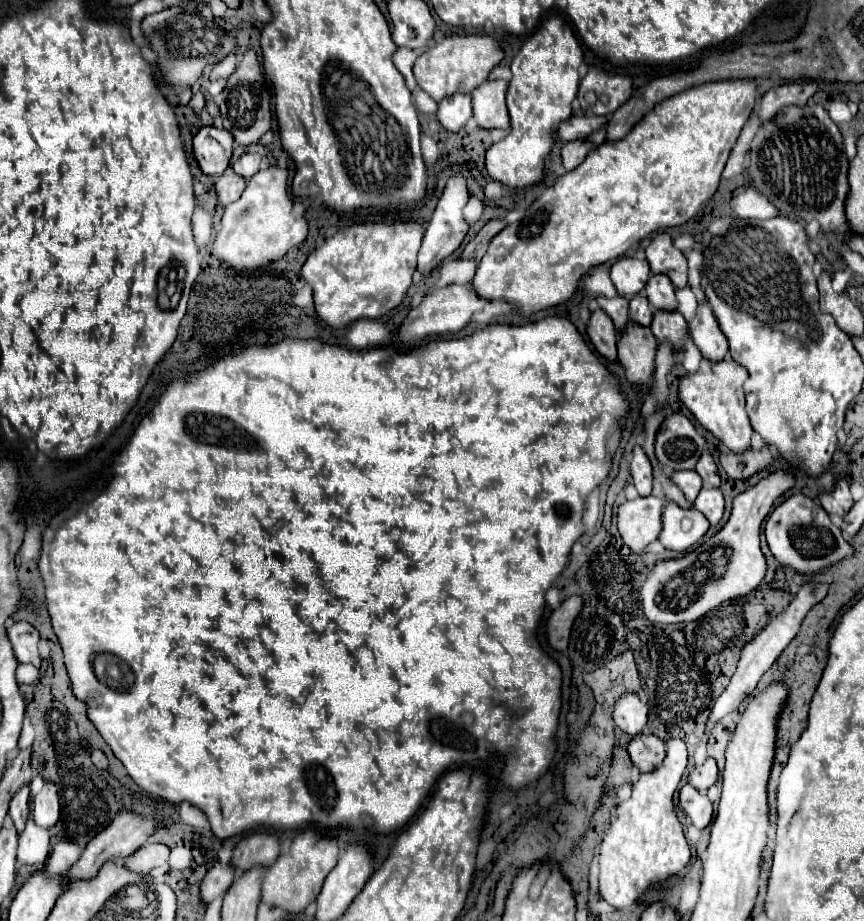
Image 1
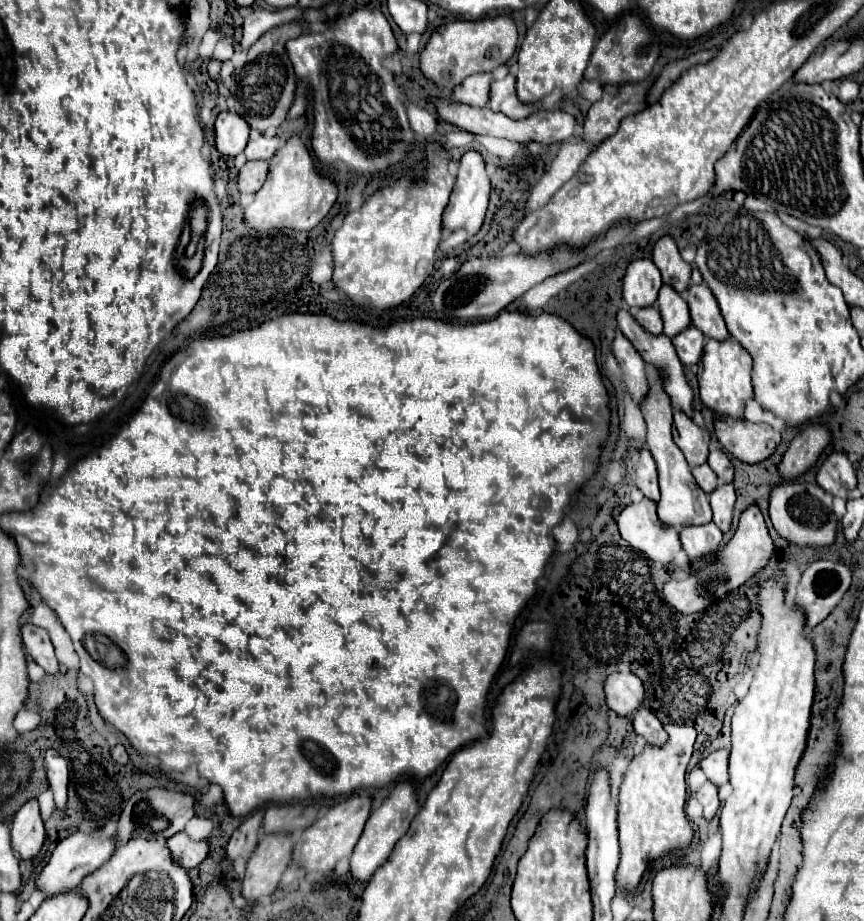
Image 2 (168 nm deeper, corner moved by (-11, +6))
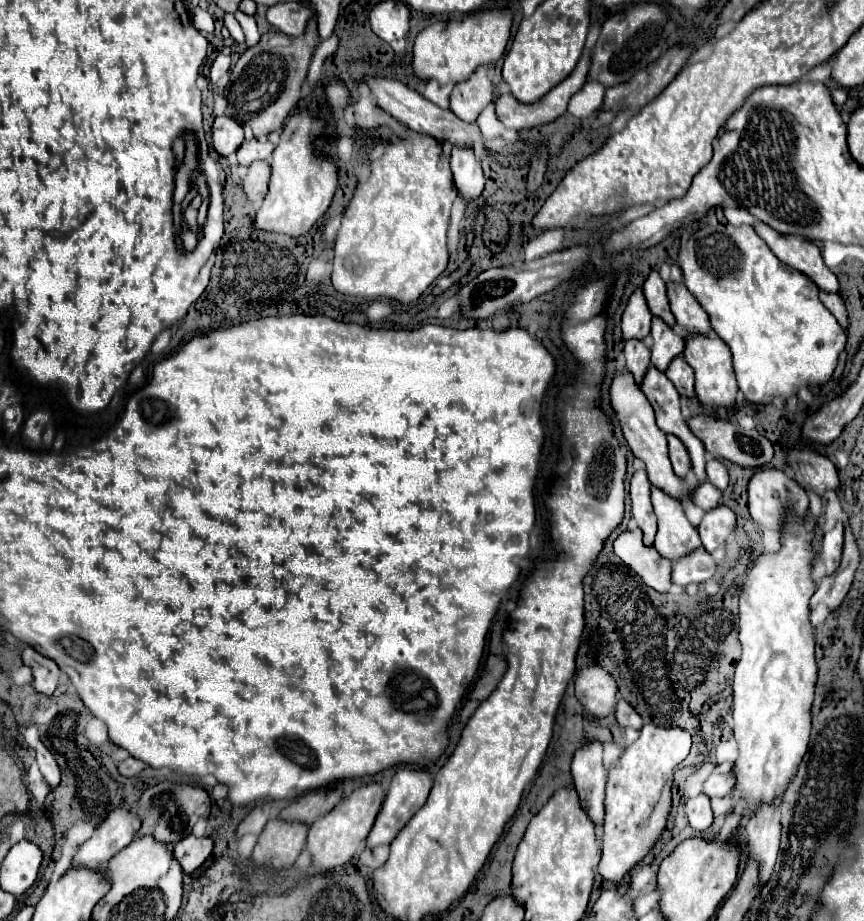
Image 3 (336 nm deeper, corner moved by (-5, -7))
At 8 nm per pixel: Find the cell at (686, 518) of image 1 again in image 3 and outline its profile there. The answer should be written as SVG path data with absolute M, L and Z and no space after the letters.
M698 547L690 555L684 555L674 561L672 567L672 581L676 585L688 585L688 583L702 583L714 575L714 559L710 557L704 547Z

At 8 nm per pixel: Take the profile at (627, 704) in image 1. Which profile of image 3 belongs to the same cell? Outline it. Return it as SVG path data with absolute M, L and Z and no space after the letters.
M588 665L580 669L578 677L574 679L574 685L576 697L594 717L608 717L616 711L618 703L616 681L602 667Z

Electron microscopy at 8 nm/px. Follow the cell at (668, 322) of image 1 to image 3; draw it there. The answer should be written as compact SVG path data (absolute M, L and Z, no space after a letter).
M678 355L666 371L668 379L676 385L678 393L684 397L694 397L694 371L688 367L688 363L684 363L684 357Z

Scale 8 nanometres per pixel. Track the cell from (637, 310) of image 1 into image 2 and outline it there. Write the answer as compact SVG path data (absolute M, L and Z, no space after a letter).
M656 308L636 310L634 320L636 320L646 332L650 332L652 336L660 336L660 334L662 334L662 318L660 318L660 314L658 314Z

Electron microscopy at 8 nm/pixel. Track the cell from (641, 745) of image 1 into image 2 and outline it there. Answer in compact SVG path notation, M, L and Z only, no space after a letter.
M638 708L634 714L632 714L632 720L634 720L634 730L636 734L644 736L644 740L652 746L662 746L666 740L668 740L668 734L664 732L660 720L648 710L648 708Z

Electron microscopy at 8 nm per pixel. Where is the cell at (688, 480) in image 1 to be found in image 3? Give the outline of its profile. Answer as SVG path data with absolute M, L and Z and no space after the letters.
M708 481L696 485L696 489L690 495L692 503L698 505L700 509L704 509L704 511L714 509L720 503L720 497L722 497L722 493L716 487L712 487L712 483L708 483Z

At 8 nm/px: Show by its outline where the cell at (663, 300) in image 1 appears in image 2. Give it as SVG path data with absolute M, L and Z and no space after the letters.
M666 284L662 286L658 296L658 310L664 322L664 334L668 338L674 338L692 324L686 300L680 294L674 294L674 290L670 290L670 286Z

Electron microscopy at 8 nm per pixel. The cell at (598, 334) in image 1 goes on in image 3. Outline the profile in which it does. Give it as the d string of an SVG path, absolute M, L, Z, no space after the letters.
M622 369L622 371L614 373L612 385L610 385L610 401L612 401L612 409L616 413L616 419L622 427L626 443L630 445L632 453L646 463L650 483L656 483L656 487L660 487L662 491L668 491L672 497L678 497L678 499L688 495L692 487L688 487L680 477L674 475L670 459L668 459L666 435L658 429L656 419L654 419L654 409L650 407L650 403L648 403L646 395L642 393L642 389L636 387L636 381L632 379L632 373L628 369Z

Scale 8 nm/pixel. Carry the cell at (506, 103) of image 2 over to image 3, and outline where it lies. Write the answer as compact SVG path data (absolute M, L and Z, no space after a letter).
M584 51L582 59L578 61L572 75L568 75L568 79L564 79L560 85L556 85L556 89L552 89L548 95L544 95L544 99L540 99L532 105L518 103L510 93L500 95L496 99L496 117L500 119L500 123L504 127L514 129L514 131L540 127L540 125L546 125L546 123L558 119L566 111L570 97L576 91L580 91L580 87L586 83L588 63L590 63L590 51Z

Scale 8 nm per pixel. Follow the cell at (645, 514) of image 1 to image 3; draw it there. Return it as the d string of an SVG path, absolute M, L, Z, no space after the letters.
M638 527L622 531L614 541L614 553L634 569L648 587L668 593L672 587L672 561L656 553L654 547L644 547L642 537L644 533L640 533Z

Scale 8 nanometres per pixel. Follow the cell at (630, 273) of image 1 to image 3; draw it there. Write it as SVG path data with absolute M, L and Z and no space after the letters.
M634 289L634 293L628 299L628 305L622 313L622 333L624 339L644 339L650 333L650 321L652 313L648 311L648 303L642 297L642 289Z

